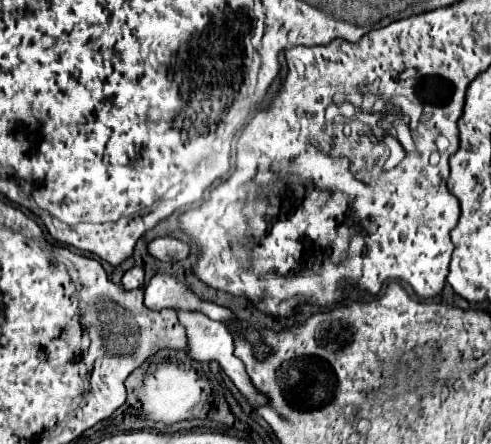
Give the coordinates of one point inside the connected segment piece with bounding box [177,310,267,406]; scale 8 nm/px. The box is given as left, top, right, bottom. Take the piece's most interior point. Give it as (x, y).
(209, 340)

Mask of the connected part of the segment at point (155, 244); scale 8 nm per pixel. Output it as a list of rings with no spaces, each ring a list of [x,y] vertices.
[[[155,238],[147,244],[147,252],[161,262],[185,260],[189,256],[189,244],[177,238]]]

